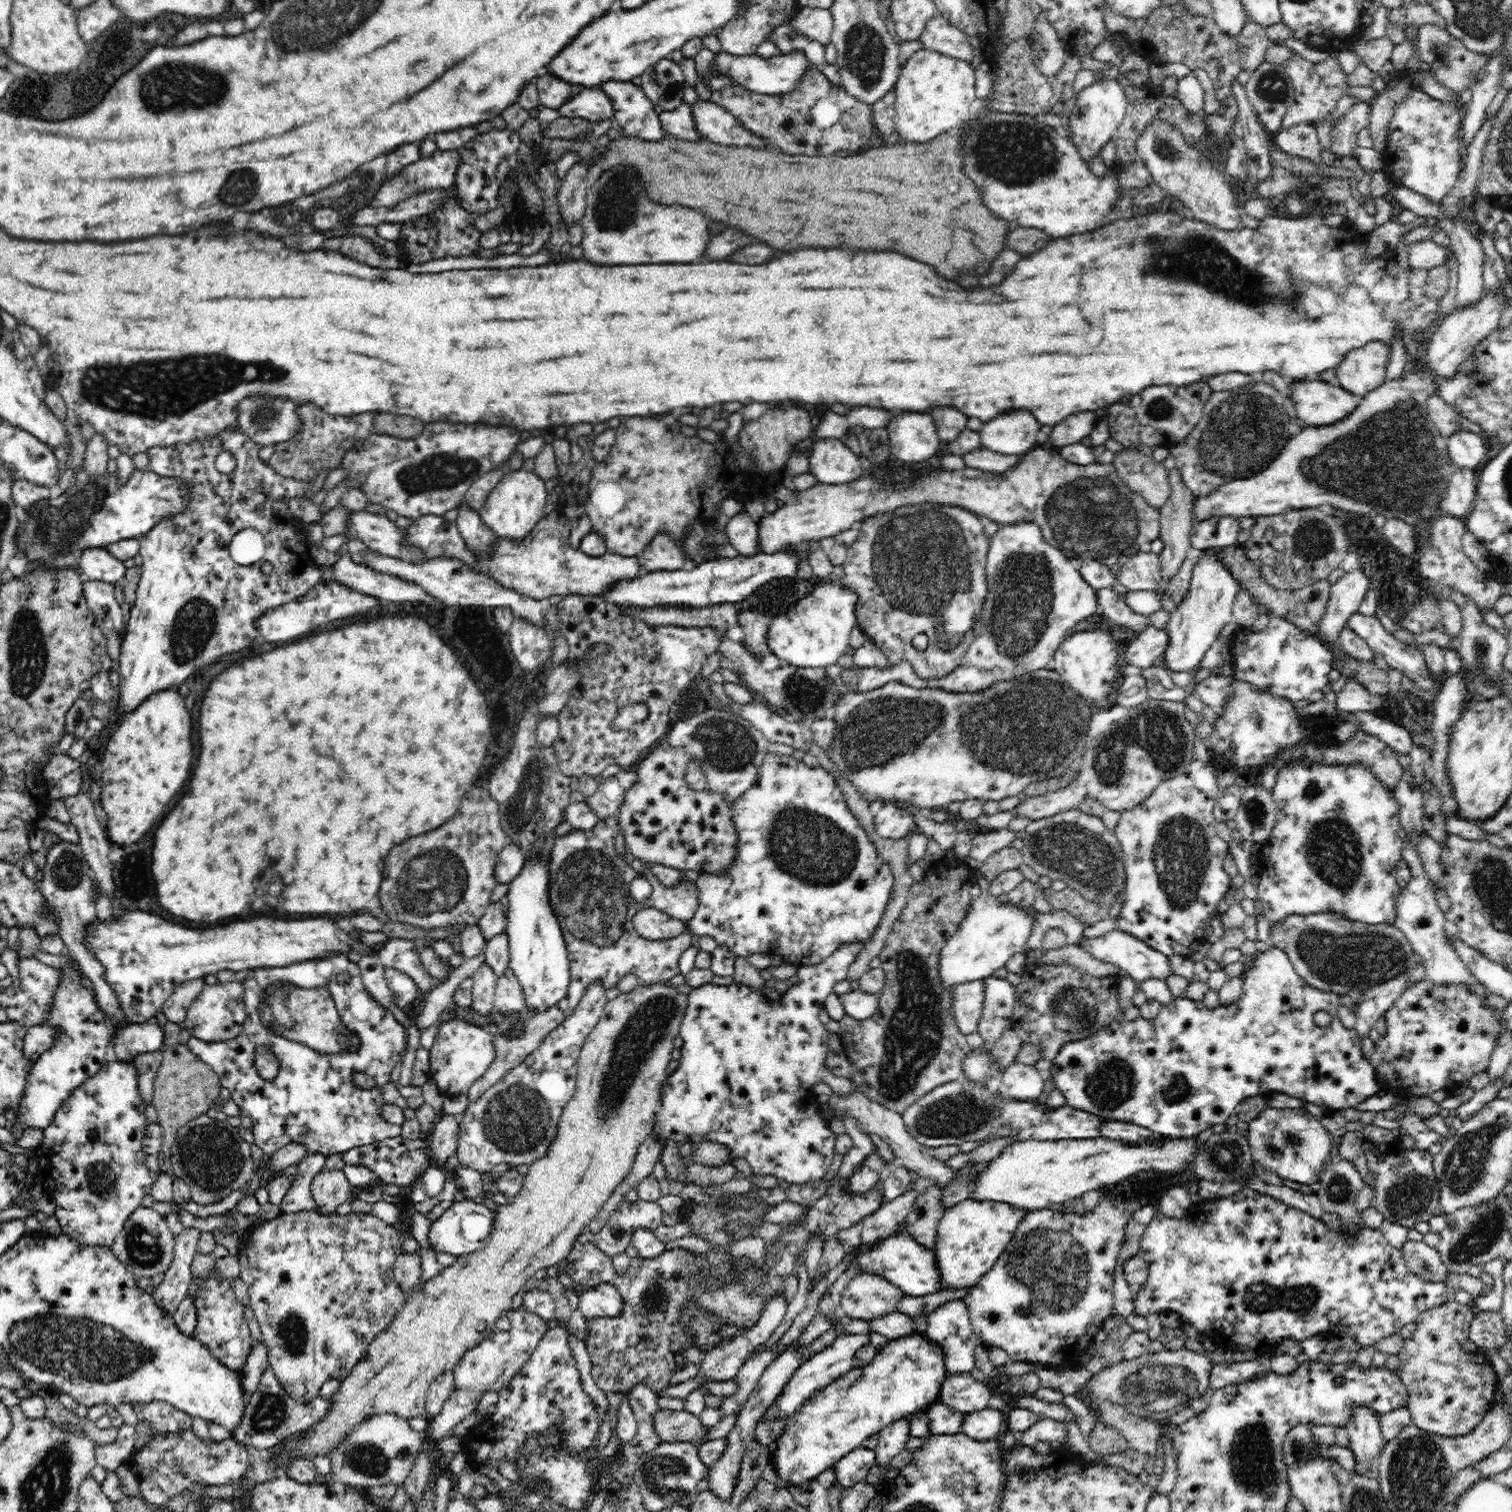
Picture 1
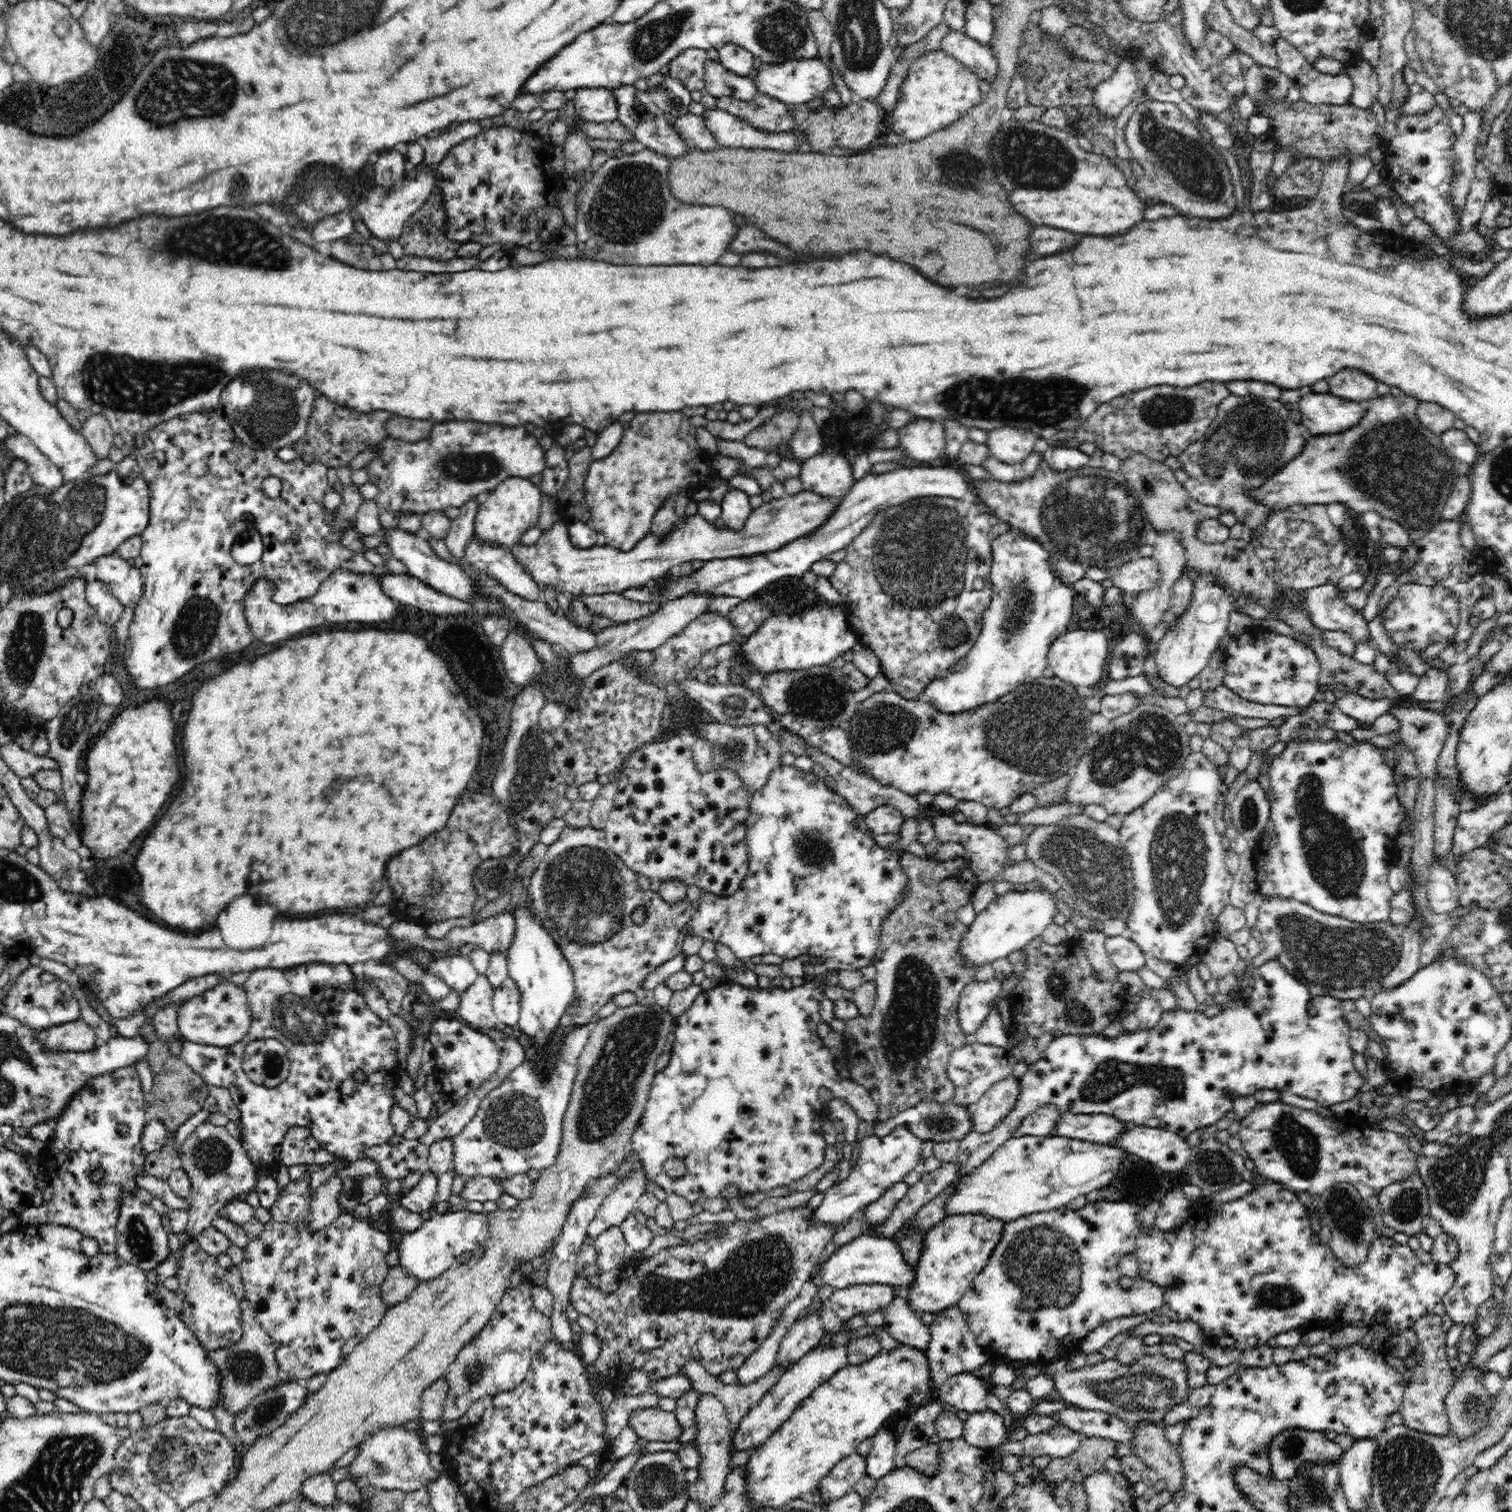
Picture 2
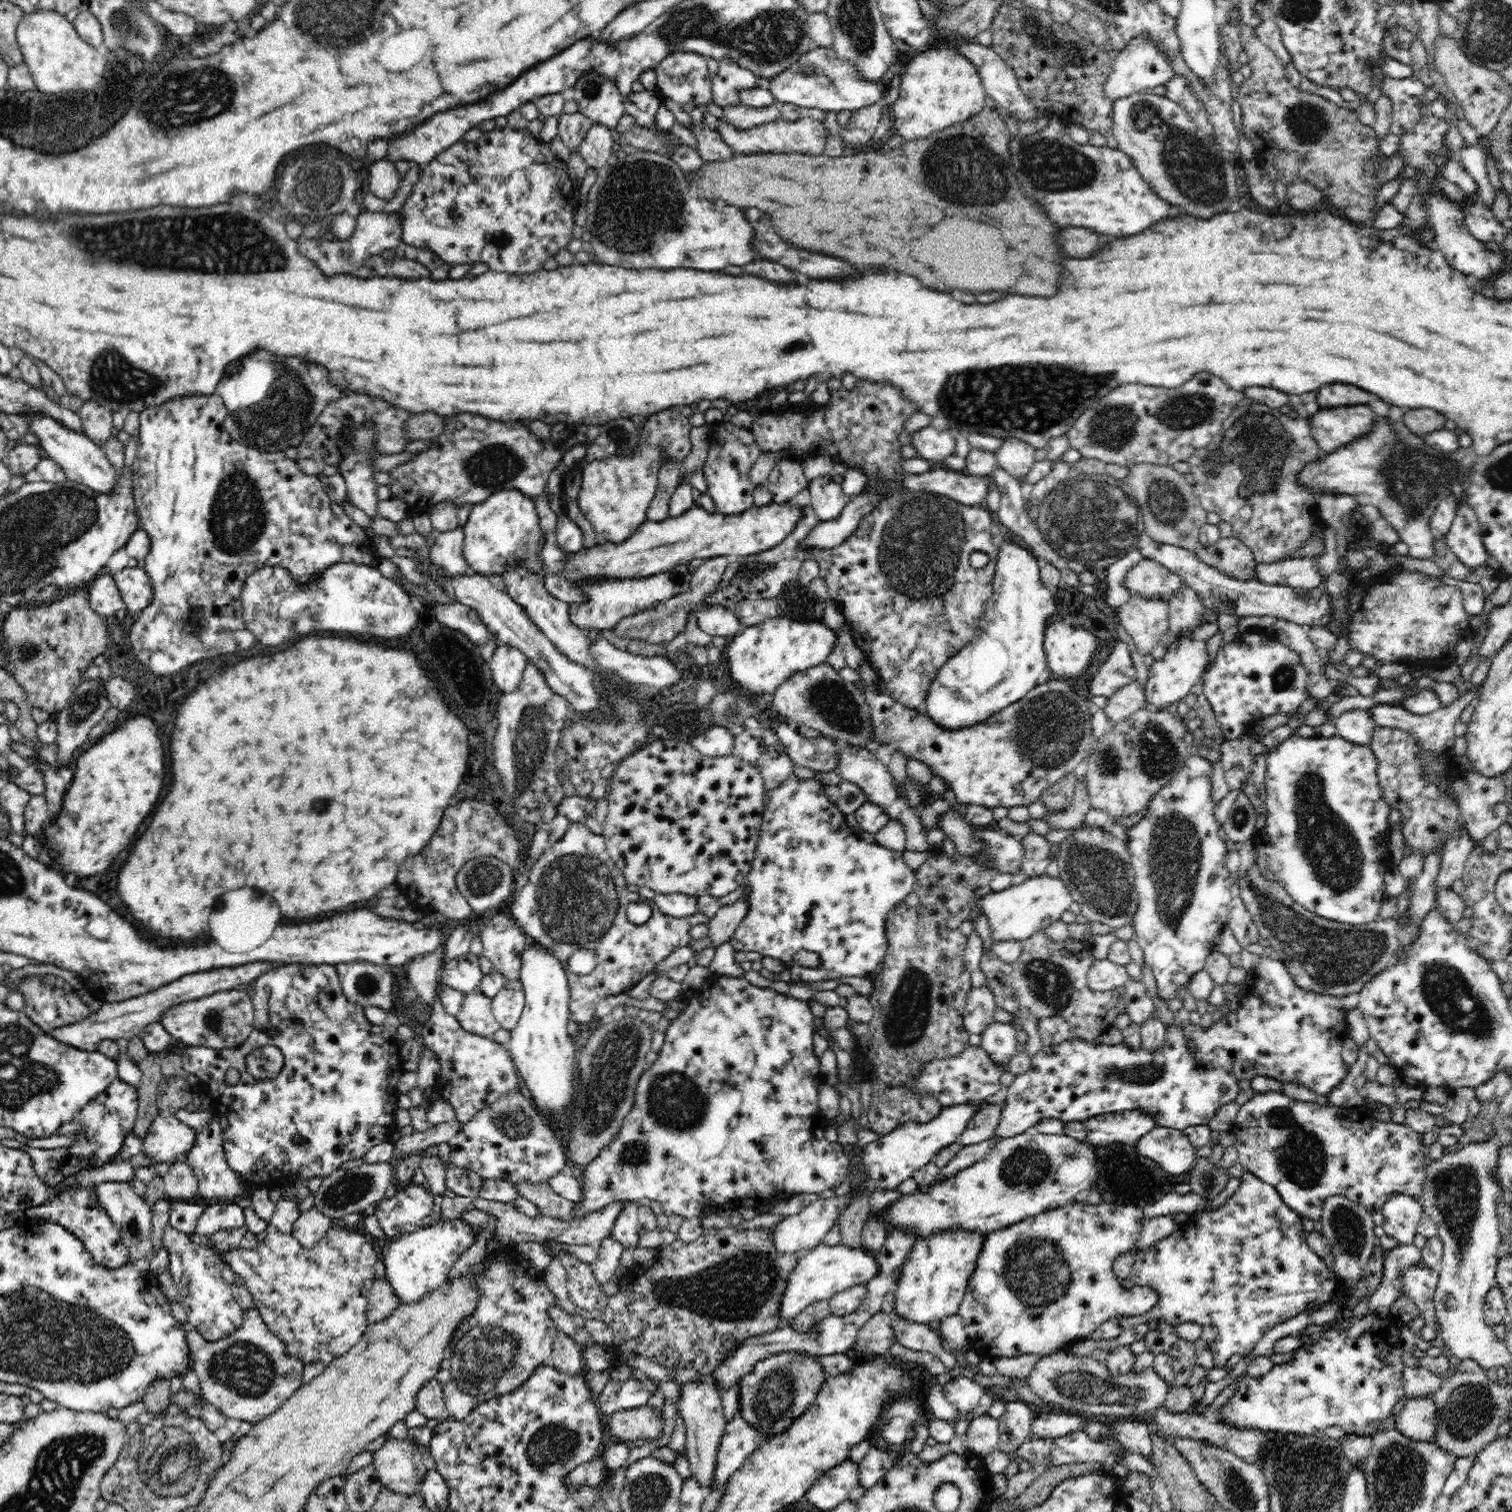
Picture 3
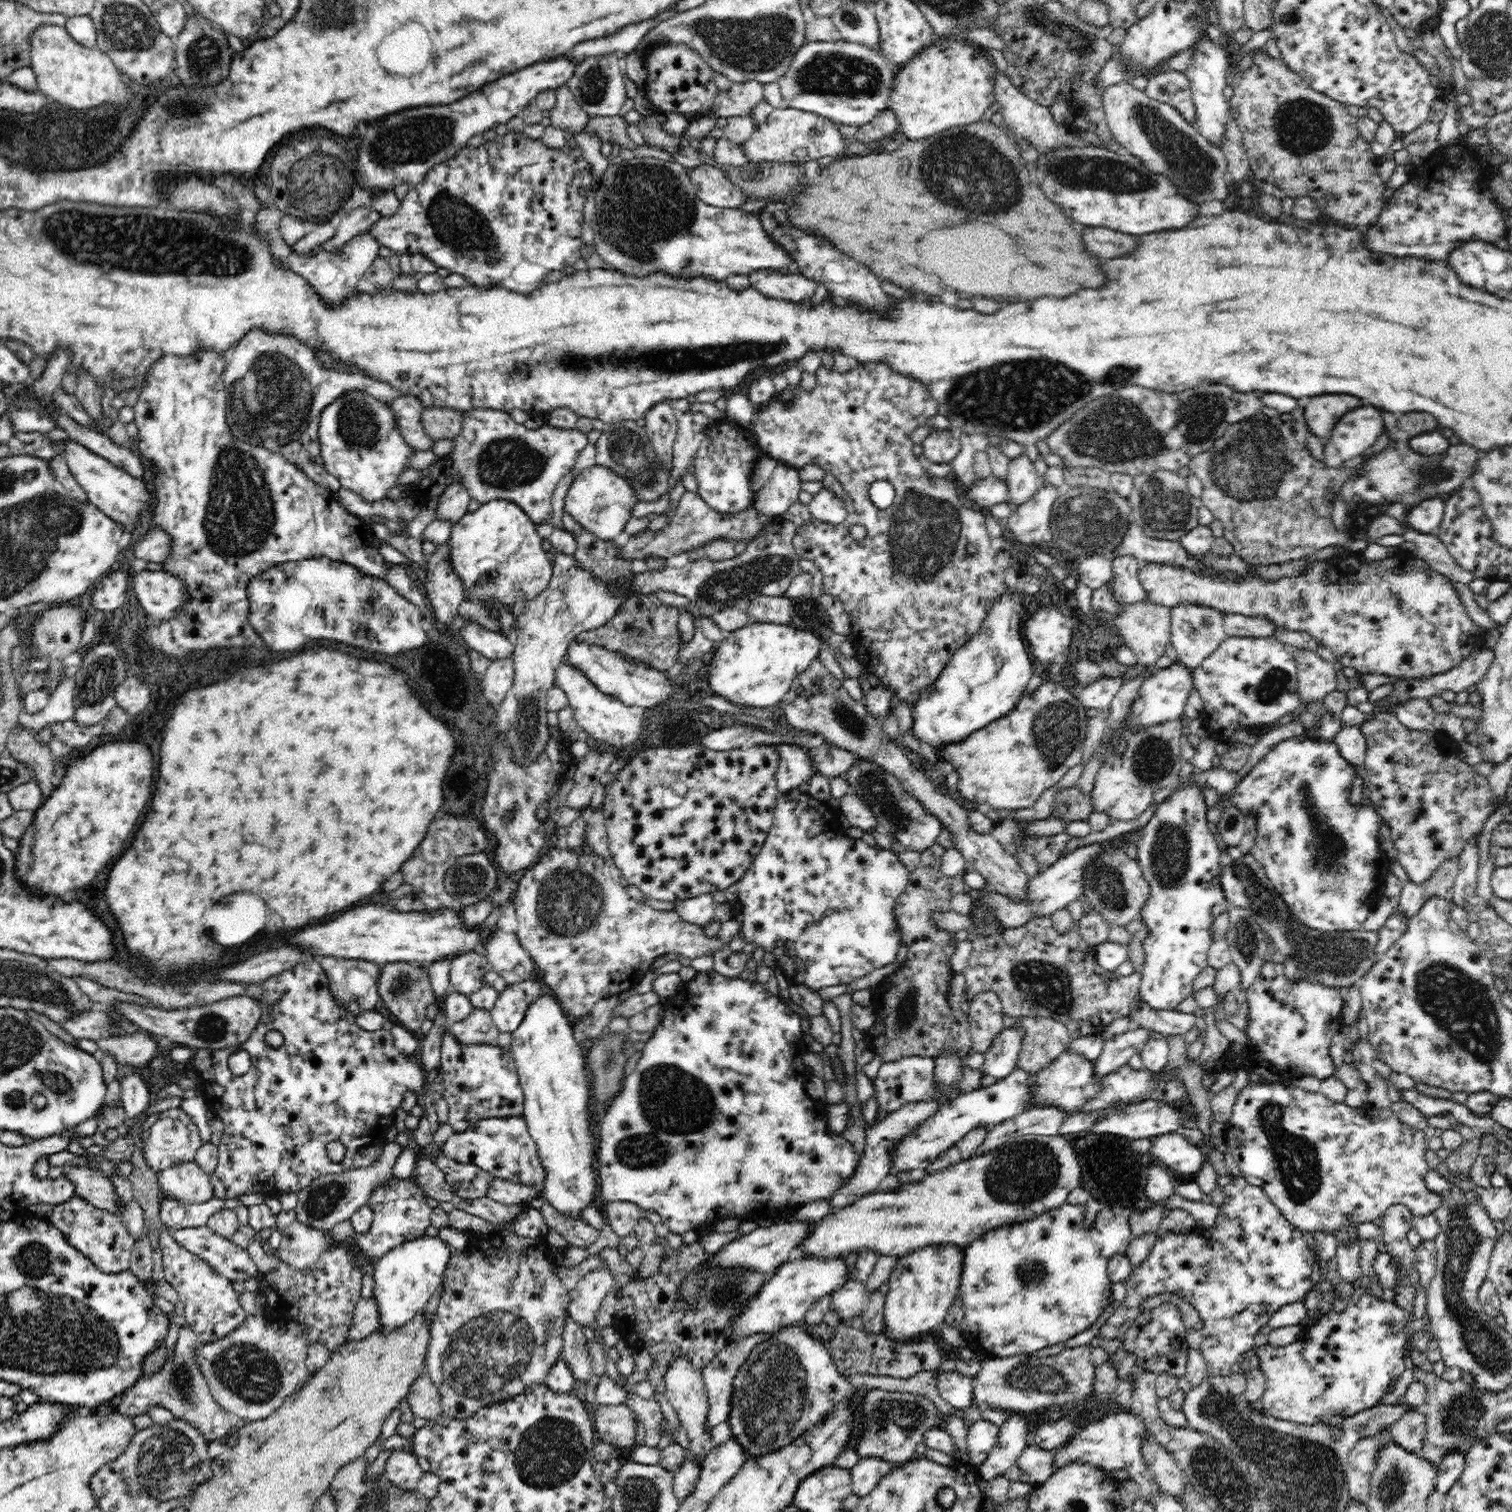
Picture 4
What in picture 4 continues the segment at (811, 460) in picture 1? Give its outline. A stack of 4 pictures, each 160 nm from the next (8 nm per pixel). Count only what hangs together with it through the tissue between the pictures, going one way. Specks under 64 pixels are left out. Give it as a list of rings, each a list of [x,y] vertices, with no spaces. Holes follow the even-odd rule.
[[[820,489],[807,505],[810,516],[820,522],[837,525],[847,517],[847,505],[844,499],[836,497],[830,489]]]

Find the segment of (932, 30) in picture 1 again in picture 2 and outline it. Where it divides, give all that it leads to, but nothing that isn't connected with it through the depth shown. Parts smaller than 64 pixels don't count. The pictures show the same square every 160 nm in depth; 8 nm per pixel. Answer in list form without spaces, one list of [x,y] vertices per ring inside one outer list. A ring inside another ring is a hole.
[[[963,30],[950,31],[942,39],[941,49],[973,70],[980,80],[990,86],[1000,74],[1000,63],[991,45],[970,38]]]

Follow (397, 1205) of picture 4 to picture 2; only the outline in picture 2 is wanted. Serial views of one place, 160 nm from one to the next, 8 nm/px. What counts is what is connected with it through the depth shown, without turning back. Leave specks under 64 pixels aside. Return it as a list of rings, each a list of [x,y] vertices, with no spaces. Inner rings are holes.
[[[424,1170],[421,1180],[409,1190],[402,1192],[396,1197],[396,1205],[402,1206],[410,1212],[424,1212],[430,1210],[434,1206],[434,1198],[436,1198],[436,1186],[438,1176],[434,1173]]]

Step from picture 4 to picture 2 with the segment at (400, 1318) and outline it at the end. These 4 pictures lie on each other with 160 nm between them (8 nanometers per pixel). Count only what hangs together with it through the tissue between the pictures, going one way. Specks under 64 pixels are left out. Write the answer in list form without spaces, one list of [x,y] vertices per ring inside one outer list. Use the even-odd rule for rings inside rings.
[[[456,1208],[441,1215],[434,1214],[430,1220],[424,1221],[418,1230],[402,1236],[396,1249],[400,1262],[398,1266],[410,1277],[417,1278],[419,1284],[430,1282],[456,1266],[458,1256],[474,1252],[489,1236],[489,1219],[485,1213],[472,1213]]]

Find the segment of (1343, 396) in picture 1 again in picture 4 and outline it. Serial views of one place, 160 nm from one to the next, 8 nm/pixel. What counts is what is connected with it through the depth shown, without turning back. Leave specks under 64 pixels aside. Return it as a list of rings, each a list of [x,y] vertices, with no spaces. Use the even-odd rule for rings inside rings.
[[[1362,406],[1340,418],[1331,437],[1324,443],[1324,462],[1334,472],[1340,466],[1355,463],[1384,430],[1382,412],[1374,406]]]

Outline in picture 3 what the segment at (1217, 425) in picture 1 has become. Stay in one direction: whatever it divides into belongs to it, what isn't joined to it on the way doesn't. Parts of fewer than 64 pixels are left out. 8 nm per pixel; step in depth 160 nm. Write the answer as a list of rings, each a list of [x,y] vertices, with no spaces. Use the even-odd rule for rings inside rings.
[[[1264,404],[1240,406],[1222,425],[1220,435],[1211,446],[1196,451],[1188,460],[1190,472],[1196,483],[1193,491],[1207,512],[1216,512],[1220,519],[1232,526],[1231,536],[1242,541],[1258,563],[1275,563],[1292,559],[1304,550],[1304,546],[1322,541],[1322,532],[1328,527],[1319,516],[1315,501],[1318,491],[1299,482],[1298,475],[1307,464],[1321,461],[1325,452],[1313,437],[1311,424],[1304,420],[1292,420],[1280,410]]]

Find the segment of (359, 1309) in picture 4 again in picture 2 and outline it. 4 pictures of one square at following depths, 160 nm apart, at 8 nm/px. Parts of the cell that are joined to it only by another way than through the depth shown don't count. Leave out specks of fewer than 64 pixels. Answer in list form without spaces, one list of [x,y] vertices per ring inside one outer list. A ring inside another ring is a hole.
[[[400,1266],[389,1268],[381,1285],[381,1298],[392,1308],[403,1302],[419,1286],[417,1278],[410,1277]]]

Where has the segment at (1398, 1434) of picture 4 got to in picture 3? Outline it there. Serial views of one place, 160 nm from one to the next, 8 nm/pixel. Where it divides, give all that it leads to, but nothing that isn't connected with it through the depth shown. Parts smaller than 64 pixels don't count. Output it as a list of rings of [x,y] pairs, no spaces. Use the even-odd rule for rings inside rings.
[[[1418,1397],[1413,1399],[1406,1399],[1404,1407],[1400,1413],[1395,1416],[1394,1428],[1415,1441],[1428,1441],[1434,1436],[1436,1432],[1436,1405],[1430,1397]]]

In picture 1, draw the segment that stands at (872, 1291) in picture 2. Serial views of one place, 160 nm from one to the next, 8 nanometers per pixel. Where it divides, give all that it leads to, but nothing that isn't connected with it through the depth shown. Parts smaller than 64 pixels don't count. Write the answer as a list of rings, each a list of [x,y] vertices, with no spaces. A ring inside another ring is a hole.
[[[869,1274],[856,1275],[845,1288],[840,1302],[839,1310],[842,1315],[849,1318],[872,1320],[878,1316],[886,1316],[889,1312],[896,1311],[898,1302],[905,1296],[894,1284],[882,1278]]]

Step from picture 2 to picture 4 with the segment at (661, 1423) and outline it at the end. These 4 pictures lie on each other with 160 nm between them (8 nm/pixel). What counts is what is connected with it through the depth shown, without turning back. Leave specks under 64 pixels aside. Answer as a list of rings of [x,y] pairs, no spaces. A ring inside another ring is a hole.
[[[598,1404],[591,1409],[594,1430],[602,1442],[615,1447],[631,1447],[636,1436],[634,1413],[626,1404]]]

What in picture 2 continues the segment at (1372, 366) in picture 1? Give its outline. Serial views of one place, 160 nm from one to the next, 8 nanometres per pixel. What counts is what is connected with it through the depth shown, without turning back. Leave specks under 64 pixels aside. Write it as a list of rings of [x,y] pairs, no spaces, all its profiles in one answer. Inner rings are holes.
[[[1342,370],[1342,372],[1334,374],[1328,380],[1328,384],[1330,384],[1328,394],[1360,404],[1367,404],[1372,398],[1375,398],[1375,390],[1378,386],[1376,380],[1372,380],[1370,376],[1366,376],[1360,370]]]

